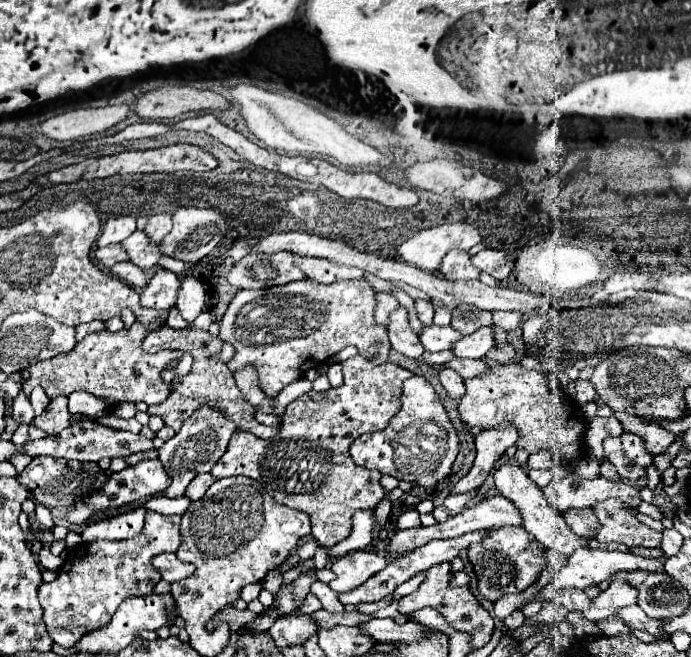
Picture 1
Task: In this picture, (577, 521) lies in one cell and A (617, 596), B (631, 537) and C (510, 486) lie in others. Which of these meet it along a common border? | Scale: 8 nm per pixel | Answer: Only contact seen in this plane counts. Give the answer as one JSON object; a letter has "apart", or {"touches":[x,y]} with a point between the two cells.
{"A":"apart","B":{"touches":[595,521]},"C":{"touches":[573,530]}}

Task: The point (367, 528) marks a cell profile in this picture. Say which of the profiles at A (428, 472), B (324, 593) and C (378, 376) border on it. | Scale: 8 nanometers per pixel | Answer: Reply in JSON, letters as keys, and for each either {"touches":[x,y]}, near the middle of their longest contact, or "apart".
{"A":"apart","B":"apart","C":{"touches":[352,525]}}

